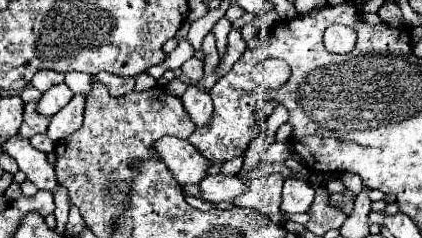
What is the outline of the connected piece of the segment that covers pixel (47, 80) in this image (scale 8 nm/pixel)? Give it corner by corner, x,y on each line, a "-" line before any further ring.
40,69
32,79
32,85
42,93
48,91
52,85
58,85
58,83
64,83
64,75
50,71
50,69

